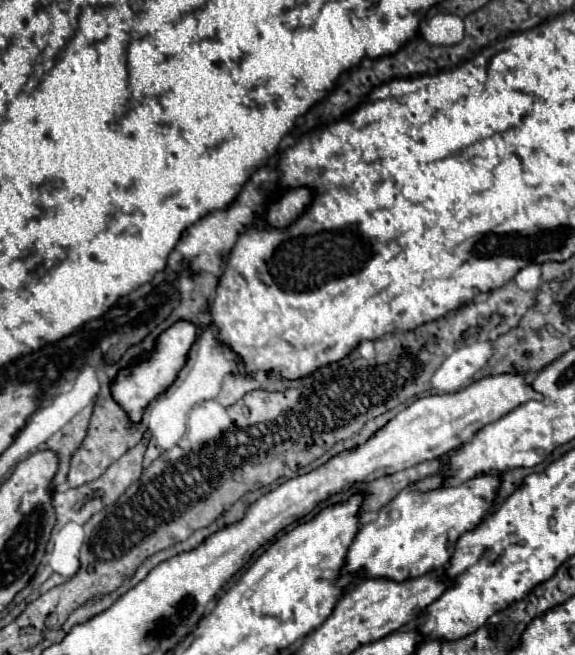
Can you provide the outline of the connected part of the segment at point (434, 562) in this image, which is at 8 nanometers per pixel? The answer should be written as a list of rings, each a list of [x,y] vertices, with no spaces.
[[[486,474],[456,488],[444,488],[440,476],[430,476],[402,490],[392,502],[380,508],[378,518],[360,526],[354,536],[342,574],[362,572],[362,576],[390,576],[390,580],[410,580],[446,568],[454,554],[458,536],[474,530],[490,510],[500,478]]]

